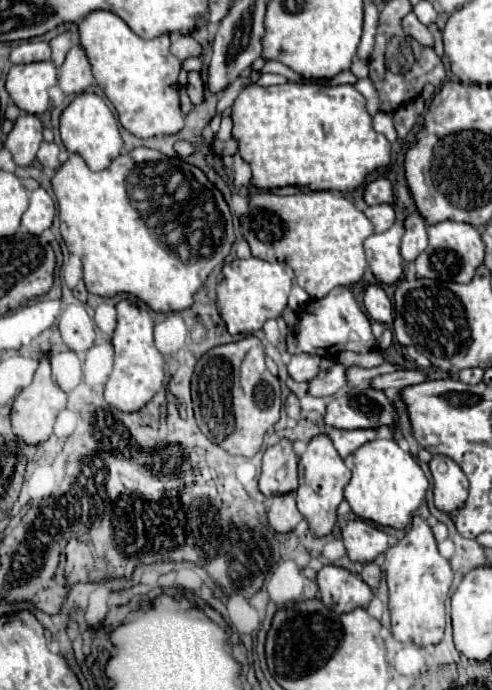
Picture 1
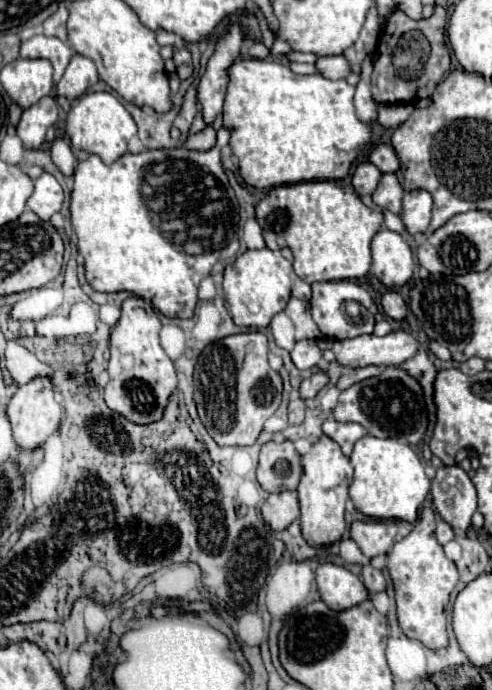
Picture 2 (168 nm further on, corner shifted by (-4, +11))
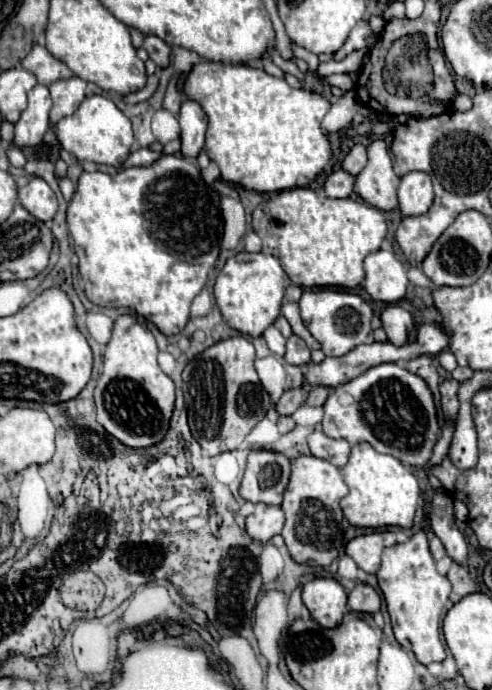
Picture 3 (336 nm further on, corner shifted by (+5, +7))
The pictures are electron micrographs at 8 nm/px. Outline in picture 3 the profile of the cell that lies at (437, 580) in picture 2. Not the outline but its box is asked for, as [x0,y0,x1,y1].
[377,529,451,665]

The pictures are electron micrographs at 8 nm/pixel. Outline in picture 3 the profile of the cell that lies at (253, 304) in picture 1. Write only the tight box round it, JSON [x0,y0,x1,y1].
[215,253,289,337]

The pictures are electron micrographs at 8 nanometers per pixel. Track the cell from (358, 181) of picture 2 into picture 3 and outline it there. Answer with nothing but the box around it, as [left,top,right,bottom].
[325,169,355,199]

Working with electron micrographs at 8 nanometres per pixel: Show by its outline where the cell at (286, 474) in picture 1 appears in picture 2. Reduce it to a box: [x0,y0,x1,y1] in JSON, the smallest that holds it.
[256,441,302,493]

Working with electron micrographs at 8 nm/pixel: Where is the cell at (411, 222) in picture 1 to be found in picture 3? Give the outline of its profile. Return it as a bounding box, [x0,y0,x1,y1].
[399,173,433,217]

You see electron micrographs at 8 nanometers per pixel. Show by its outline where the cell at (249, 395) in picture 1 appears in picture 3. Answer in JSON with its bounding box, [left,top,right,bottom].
[183,335,271,455]

